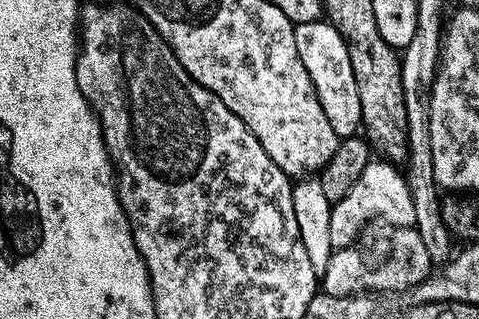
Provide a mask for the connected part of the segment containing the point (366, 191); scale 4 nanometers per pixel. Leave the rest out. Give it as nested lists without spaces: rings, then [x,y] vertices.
[[[371,160],[363,170],[363,174],[359,176],[359,180],[349,190],[349,194],[332,205],[329,220],[332,249],[343,249],[354,245],[368,222],[376,220],[399,227],[414,226],[416,222],[415,208],[406,177],[396,165],[385,160]]]

